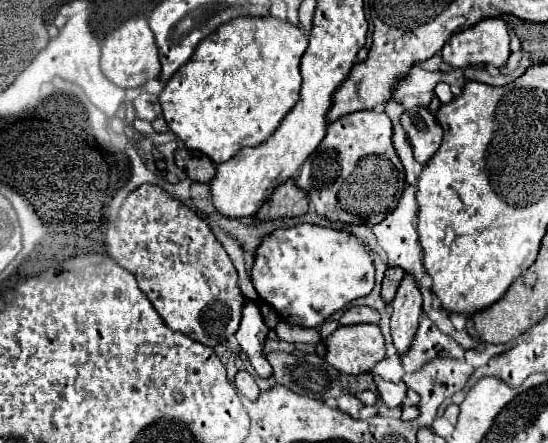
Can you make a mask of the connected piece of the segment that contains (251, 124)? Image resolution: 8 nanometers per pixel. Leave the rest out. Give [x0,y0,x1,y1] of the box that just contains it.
[160,16,308,162]

